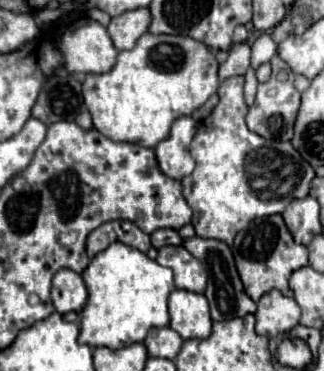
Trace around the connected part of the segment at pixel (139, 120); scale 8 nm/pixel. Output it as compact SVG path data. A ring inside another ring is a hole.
M142 34L132 50L118 54L112 70L88 74L82 82L84 104L94 128L110 140L154 148L168 136L174 120L192 116L218 90L218 62L202 42L188 36Z

